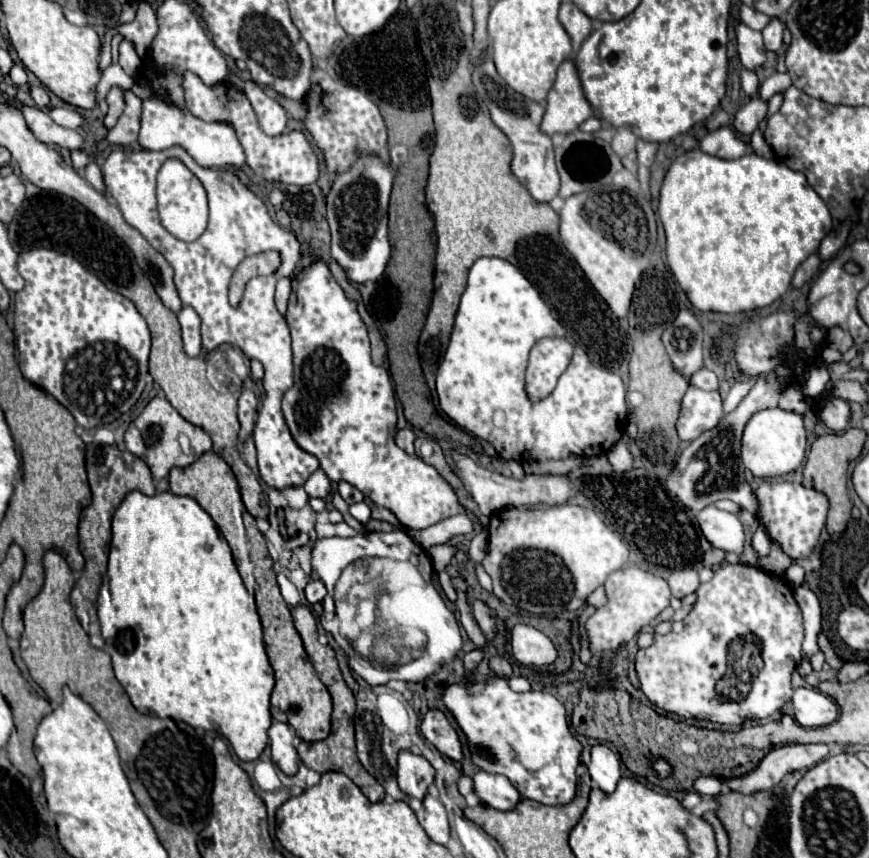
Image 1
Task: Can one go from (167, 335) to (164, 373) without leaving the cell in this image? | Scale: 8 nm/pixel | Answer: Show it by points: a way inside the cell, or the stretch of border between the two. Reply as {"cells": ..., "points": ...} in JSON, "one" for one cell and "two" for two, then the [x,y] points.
{"cells":"one","points":[[165,373]]}

